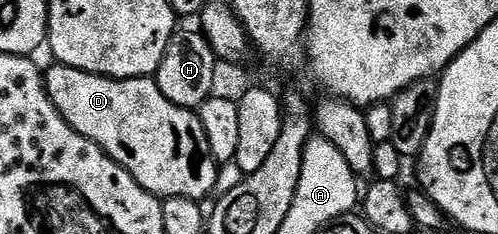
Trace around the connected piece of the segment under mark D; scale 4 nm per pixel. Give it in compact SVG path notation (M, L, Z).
M59 63L53 66L52 70L47 70L44 86L62 119L66 119L71 129L90 139L109 157L114 158L144 190L161 199L185 197L198 202L216 193L216 180L221 166L216 164L210 143L206 143L206 131L202 131L199 116L193 110L170 103L152 77L131 77L119 81L117 77L100 77L97 73L78 71Z

